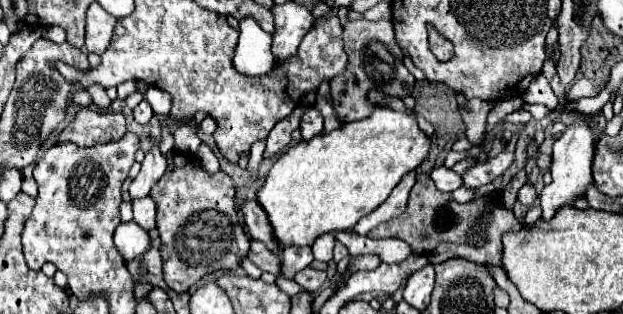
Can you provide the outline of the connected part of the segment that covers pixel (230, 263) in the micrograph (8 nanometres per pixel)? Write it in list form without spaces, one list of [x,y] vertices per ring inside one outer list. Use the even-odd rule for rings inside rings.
[[[171,153],[167,157],[167,171],[151,189],[151,199],[157,203],[157,229],[161,237],[161,255],[163,255],[163,275],[165,283],[173,291],[187,291],[203,275],[217,269],[239,269],[241,261],[249,253],[251,237],[243,231],[239,215],[235,213],[235,187],[227,173],[219,171],[215,175],[207,173],[195,157]]]

